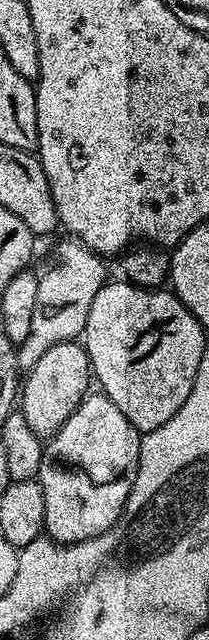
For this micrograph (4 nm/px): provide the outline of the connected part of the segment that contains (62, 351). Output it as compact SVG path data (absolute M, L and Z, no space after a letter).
M64 342L55 348L47 348L47 352L43 352L40 357L39 364L32 366L24 375L19 390L19 412L27 420L27 428L31 428L31 432L35 432L42 440L52 436L64 424L67 416L75 412L85 395L90 393L91 374L79 357L78 347L77 350L75 347L73 342Z

